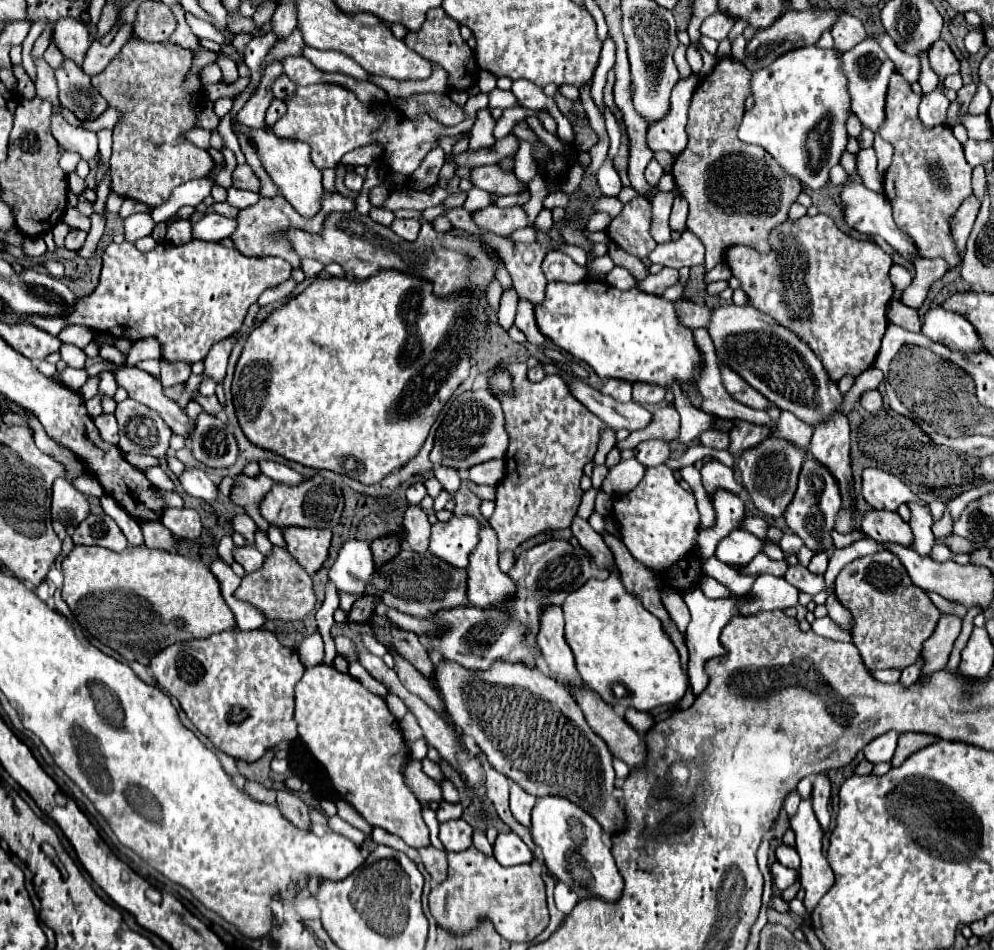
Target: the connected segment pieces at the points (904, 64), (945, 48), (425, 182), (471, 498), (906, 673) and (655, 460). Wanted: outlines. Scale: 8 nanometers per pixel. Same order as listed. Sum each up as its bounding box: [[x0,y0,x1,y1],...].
[[876,34,920,84],[928,40,960,80],[412,148,446,190],[454,484,480,518],[900,658,924,686],[634,440,670,468]]

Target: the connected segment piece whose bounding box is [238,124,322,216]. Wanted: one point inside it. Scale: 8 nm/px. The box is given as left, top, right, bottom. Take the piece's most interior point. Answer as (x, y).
(287, 161)

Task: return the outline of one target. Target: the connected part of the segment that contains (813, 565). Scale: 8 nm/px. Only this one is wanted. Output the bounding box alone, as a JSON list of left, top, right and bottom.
[808,552,828,574]

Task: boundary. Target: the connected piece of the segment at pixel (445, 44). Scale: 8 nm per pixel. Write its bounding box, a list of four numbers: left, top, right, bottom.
[404,8,478,92]

